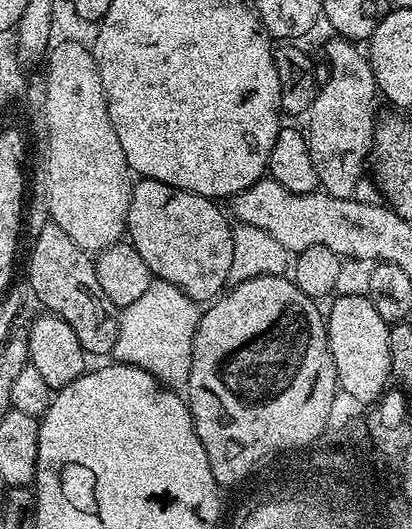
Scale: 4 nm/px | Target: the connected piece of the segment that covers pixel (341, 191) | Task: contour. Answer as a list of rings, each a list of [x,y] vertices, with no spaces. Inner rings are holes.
[[[332,36],[327,42],[324,50],[328,60],[328,81],[323,81],[317,89],[306,115],[306,137],[317,183],[325,193],[335,198],[355,195],[357,185],[364,176],[362,172],[366,170],[378,121],[378,91],[372,66],[367,55],[355,46],[353,41],[339,36]]]

